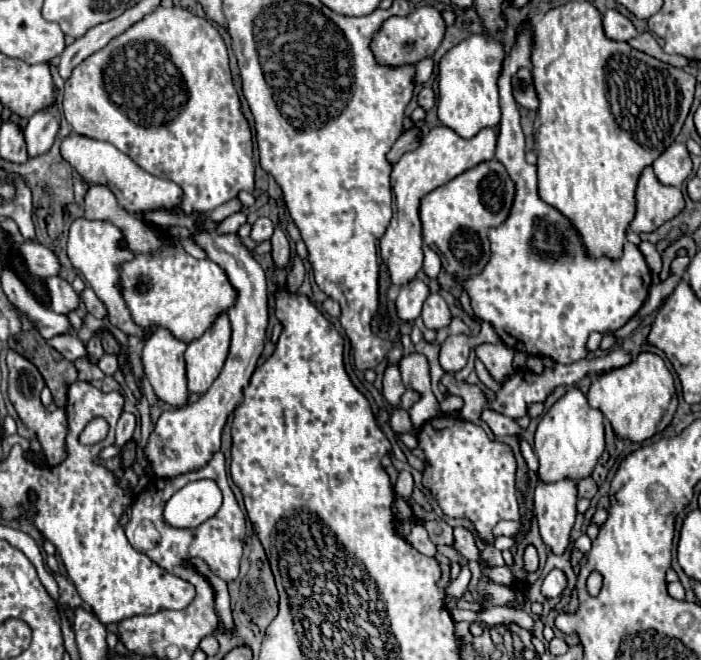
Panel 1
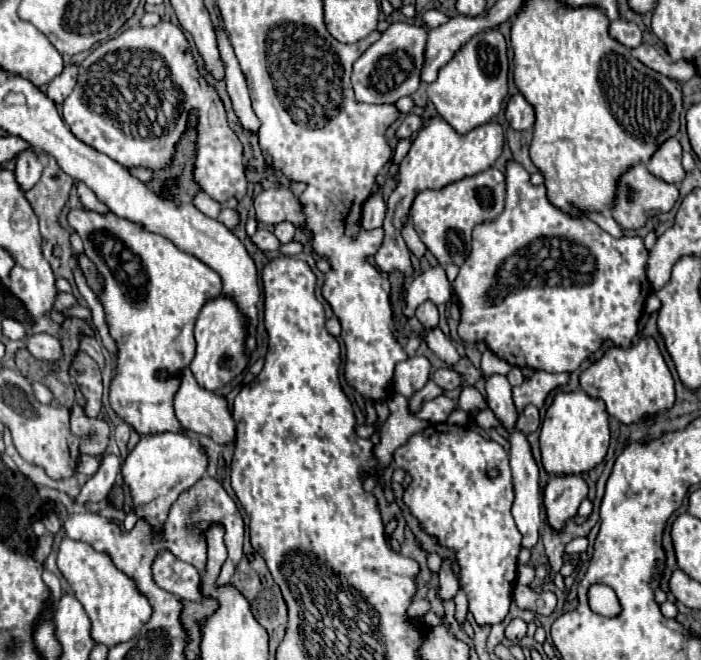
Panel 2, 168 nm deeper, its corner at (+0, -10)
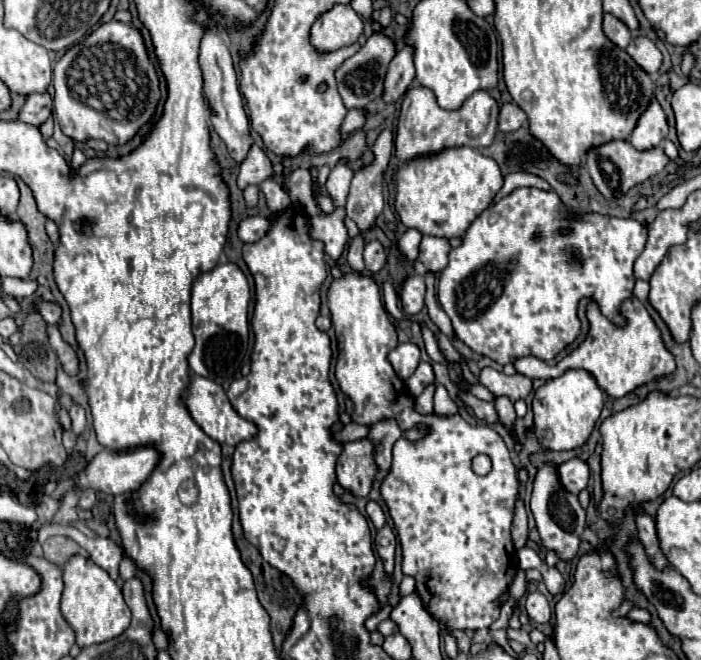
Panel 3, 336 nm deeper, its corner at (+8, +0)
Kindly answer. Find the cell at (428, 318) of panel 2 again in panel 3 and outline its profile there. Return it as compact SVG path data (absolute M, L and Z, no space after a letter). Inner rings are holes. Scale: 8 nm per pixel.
M411 276L405 280L401 288L401 304L405 314L419 314L425 306L425 282L423 276Z

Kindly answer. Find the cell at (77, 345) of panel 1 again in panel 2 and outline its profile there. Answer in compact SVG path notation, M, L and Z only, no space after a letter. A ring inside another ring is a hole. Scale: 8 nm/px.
M33 334L25 340L25 346L39 360L57 360L61 356L59 340L49 334Z

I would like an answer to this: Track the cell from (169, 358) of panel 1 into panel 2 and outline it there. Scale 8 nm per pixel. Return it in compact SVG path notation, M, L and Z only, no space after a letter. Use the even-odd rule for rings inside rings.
M181 370L177 376L181 376L181 388L175 394L175 416L183 428L193 434L209 436L217 444L229 444L235 436L235 420L227 406L227 398L201 388L189 370Z

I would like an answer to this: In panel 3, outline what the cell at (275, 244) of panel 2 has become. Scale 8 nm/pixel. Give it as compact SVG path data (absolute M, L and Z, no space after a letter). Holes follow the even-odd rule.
M249 216L249 218L241 220L241 224L239 224L239 238L243 242L257 242L269 232L269 228L271 228L271 220L269 218Z

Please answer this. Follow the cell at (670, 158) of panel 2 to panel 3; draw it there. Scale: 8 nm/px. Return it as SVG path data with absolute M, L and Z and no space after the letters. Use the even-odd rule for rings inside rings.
M653 102L653 106L649 106L649 110L645 110L645 114L641 116L641 122L637 122L629 142L641 152L659 148L663 146L667 132L669 132L669 126L667 126L665 112L657 102Z

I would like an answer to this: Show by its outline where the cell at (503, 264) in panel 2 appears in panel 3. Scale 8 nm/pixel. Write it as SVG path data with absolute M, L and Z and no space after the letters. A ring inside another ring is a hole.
M515 188L509 196L501 198L499 202L493 202L489 208L485 208L473 220L473 224L467 228L465 236L461 238L461 246L457 246L455 250L449 252L449 264L439 276L439 288L437 288L437 292L441 290L439 304L447 312L447 316L451 318L451 324L453 324L457 338L463 340L473 352L489 356L499 364L513 362L515 358L521 358L521 356L535 356L539 360L549 362L561 350L565 350L569 344L573 344L575 338L581 334L581 322L579 322L579 316L577 316L577 306L585 296L587 296L589 302L595 302L599 306L601 314L607 316L615 326L625 326L625 316L621 314L621 304L633 292L633 286L635 286L633 262L643 252L645 242L647 242L647 228L635 218L613 218L613 216L603 216L603 214L597 214L597 212L569 212L567 206L563 204L563 200L555 192L543 192L543 190L537 190L537 188Z

